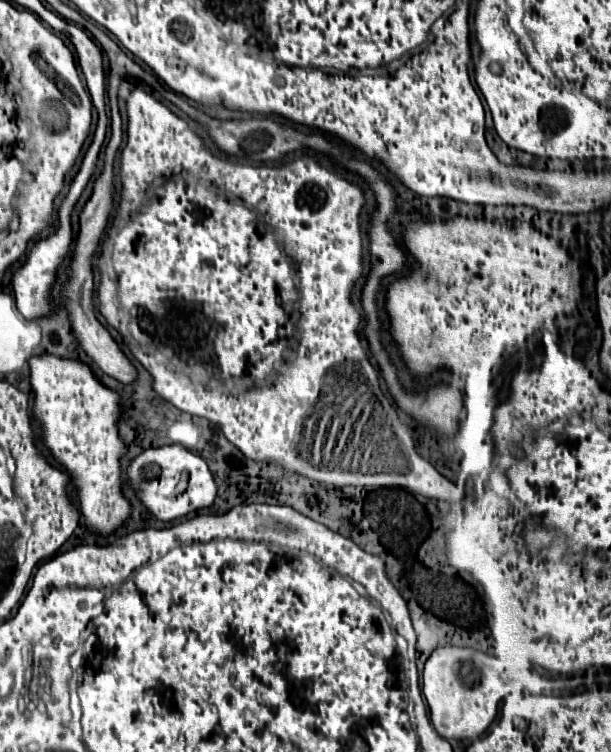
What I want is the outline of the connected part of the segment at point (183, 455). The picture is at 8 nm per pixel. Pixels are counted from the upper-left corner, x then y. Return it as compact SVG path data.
M180 444L144 450L128 466L128 480L138 490L138 496L146 504L146 508L158 520L164 520L164 522L170 522L190 512L196 512L200 508L212 506L218 490L214 476L208 470L208 464Z

